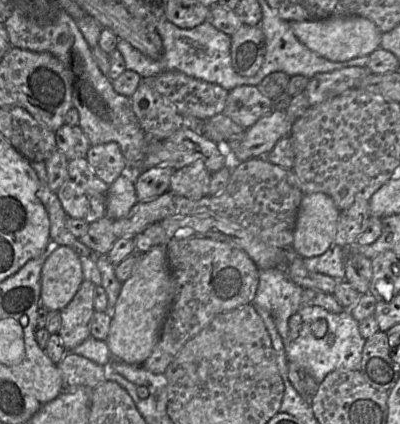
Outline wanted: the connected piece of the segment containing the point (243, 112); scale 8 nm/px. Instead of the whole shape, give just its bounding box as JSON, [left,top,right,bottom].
[222,85,272,129]

